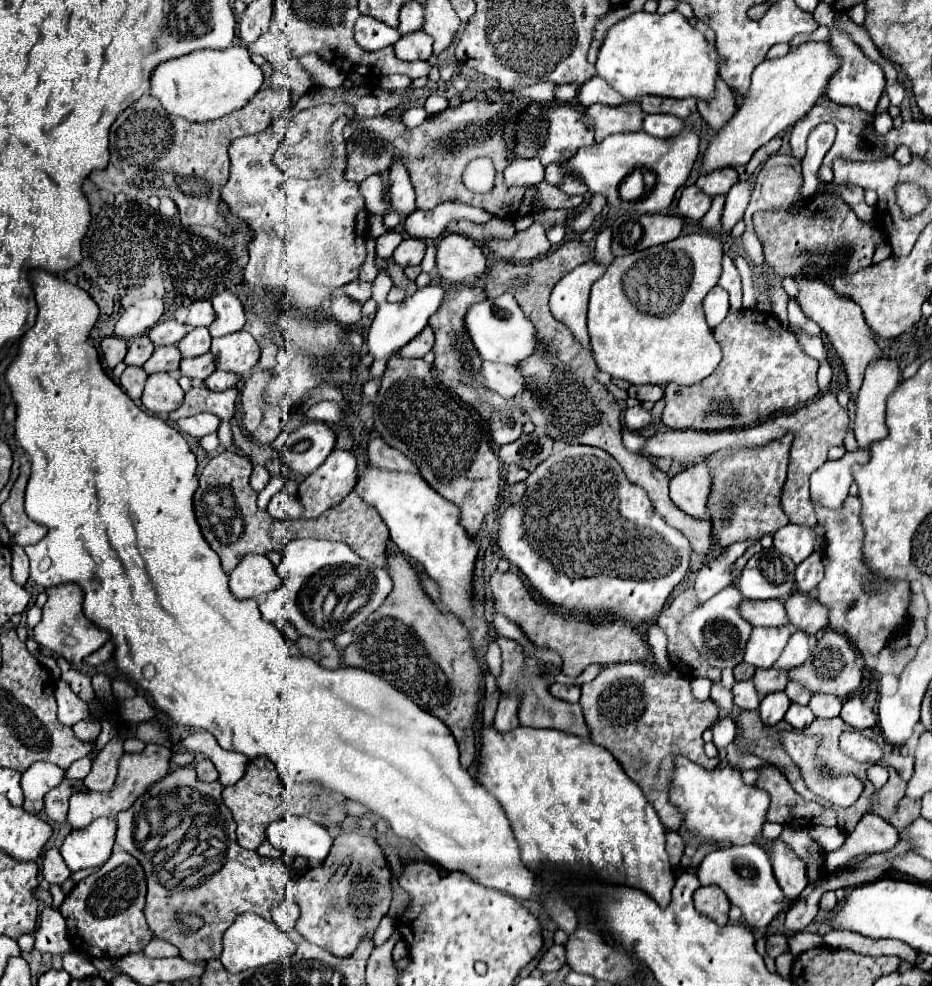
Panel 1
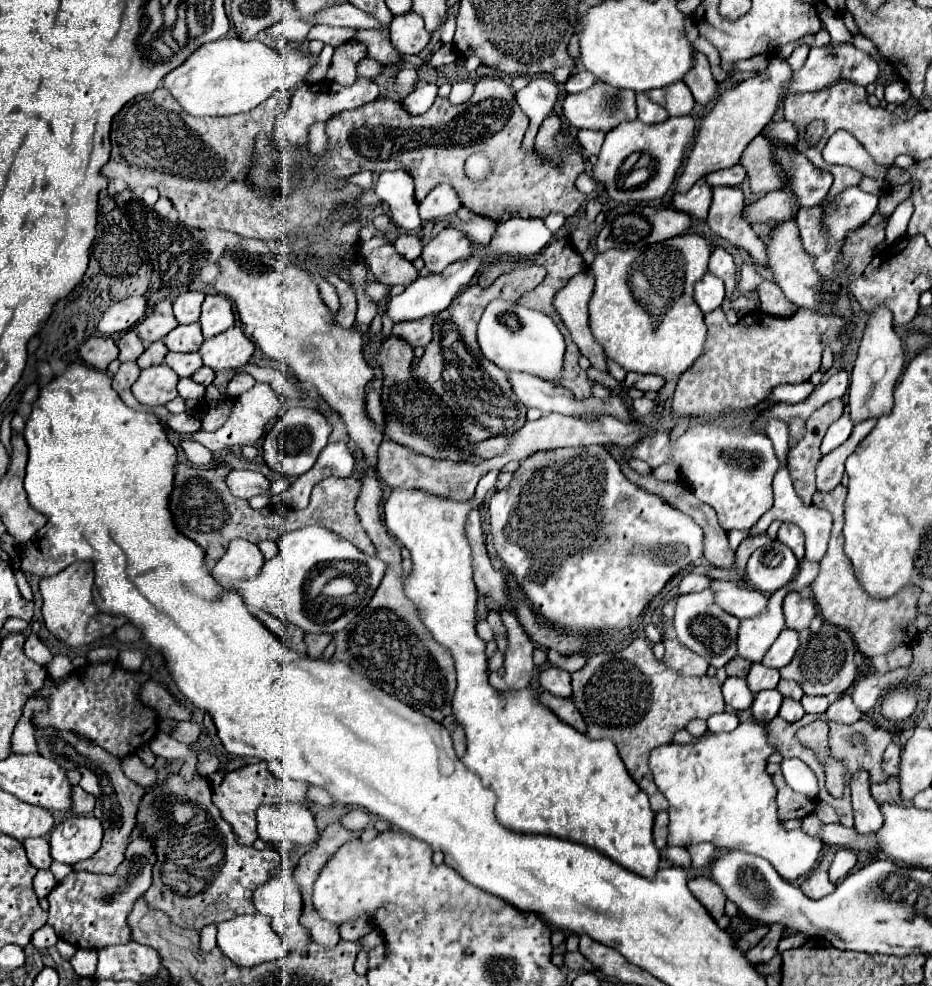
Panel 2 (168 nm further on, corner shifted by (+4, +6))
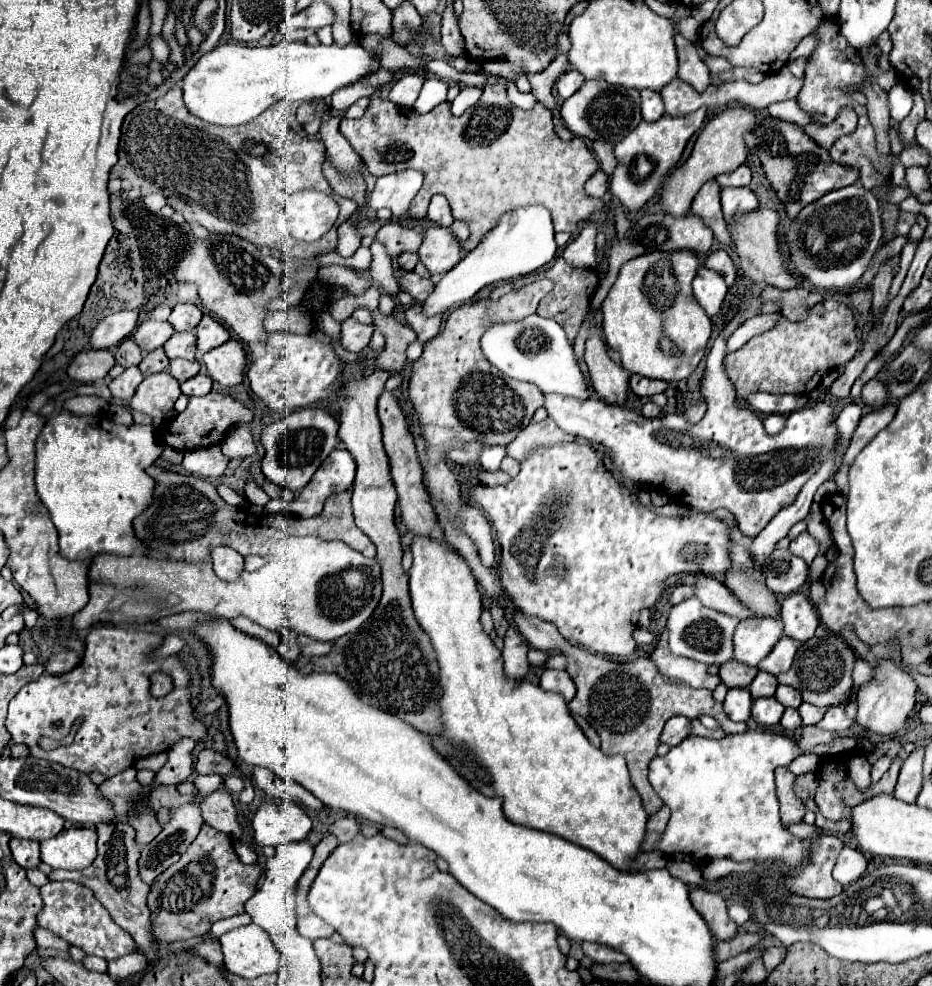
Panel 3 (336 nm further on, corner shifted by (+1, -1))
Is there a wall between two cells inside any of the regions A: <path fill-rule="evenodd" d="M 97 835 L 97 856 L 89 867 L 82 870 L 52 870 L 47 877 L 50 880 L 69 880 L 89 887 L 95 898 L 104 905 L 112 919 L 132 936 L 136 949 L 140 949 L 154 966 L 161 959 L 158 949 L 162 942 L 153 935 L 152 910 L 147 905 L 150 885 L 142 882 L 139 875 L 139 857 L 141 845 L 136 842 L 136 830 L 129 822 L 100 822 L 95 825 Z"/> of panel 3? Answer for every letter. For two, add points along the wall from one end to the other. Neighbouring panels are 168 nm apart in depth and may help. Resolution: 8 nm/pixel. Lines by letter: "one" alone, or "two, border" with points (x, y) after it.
A: one

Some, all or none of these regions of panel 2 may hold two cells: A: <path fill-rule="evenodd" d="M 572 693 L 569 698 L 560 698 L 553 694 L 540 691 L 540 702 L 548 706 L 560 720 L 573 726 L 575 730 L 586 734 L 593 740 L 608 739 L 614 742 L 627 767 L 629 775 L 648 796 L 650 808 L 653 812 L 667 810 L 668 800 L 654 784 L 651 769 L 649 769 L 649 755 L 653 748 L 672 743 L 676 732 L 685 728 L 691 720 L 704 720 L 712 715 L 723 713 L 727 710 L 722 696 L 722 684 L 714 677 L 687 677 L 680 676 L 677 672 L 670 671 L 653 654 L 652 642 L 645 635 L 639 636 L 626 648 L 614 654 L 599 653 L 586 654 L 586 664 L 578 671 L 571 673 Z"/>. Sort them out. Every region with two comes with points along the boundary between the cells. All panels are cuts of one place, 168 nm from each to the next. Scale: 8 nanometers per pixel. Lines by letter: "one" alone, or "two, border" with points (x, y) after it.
A: two, border (570, 696), (570, 700), (585, 722), (586, 733)

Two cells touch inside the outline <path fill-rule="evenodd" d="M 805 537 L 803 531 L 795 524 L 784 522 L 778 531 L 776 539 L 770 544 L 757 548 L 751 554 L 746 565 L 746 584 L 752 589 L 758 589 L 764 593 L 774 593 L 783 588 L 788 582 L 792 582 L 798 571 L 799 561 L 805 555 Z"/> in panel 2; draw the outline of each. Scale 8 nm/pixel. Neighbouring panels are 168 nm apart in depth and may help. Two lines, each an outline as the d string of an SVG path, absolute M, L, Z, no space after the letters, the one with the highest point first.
M784 522L778 531L776 539L785 544L793 551L800 561L805 555L805 537L803 531L795 524Z
M777 539L757 548L746 565L746 584L764 593L774 593L795 579L798 558Z

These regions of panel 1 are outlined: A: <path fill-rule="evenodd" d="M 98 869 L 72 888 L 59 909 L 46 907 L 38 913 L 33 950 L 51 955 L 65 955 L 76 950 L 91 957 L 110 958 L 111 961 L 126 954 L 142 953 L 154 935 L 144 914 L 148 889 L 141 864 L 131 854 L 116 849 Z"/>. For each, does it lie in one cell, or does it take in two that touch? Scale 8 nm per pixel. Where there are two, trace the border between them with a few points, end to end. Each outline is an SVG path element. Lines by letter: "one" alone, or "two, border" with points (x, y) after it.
A: two, border (58, 909), (65, 920), (68, 940), (74, 949)

